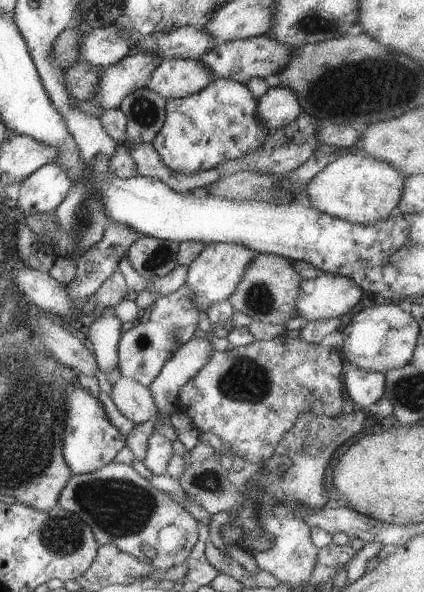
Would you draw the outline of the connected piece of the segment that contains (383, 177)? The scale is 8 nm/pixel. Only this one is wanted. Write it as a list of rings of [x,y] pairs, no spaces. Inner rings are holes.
[[[347,151],[334,163],[326,165],[307,185],[311,206],[320,213],[349,223],[373,225],[397,212],[402,198],[404,177],[392,165],[360,151]]]

